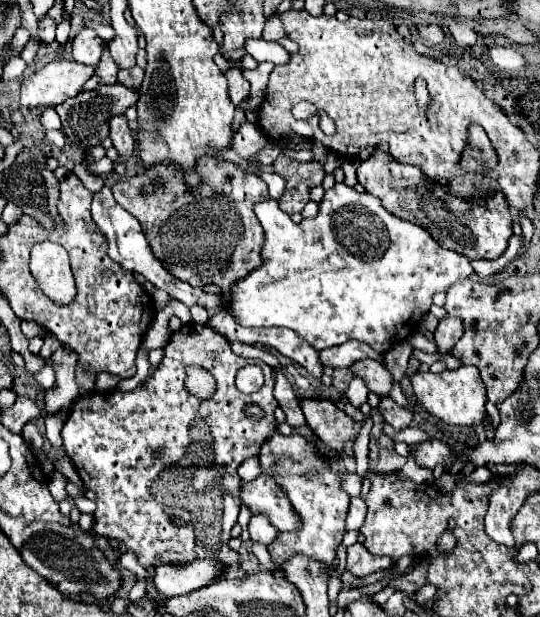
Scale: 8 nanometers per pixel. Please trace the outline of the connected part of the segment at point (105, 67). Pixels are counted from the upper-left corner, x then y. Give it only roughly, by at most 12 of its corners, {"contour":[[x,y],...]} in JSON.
{"contour":[[108,48],[96,68],[100,84],[116,84],[118,66]]}

